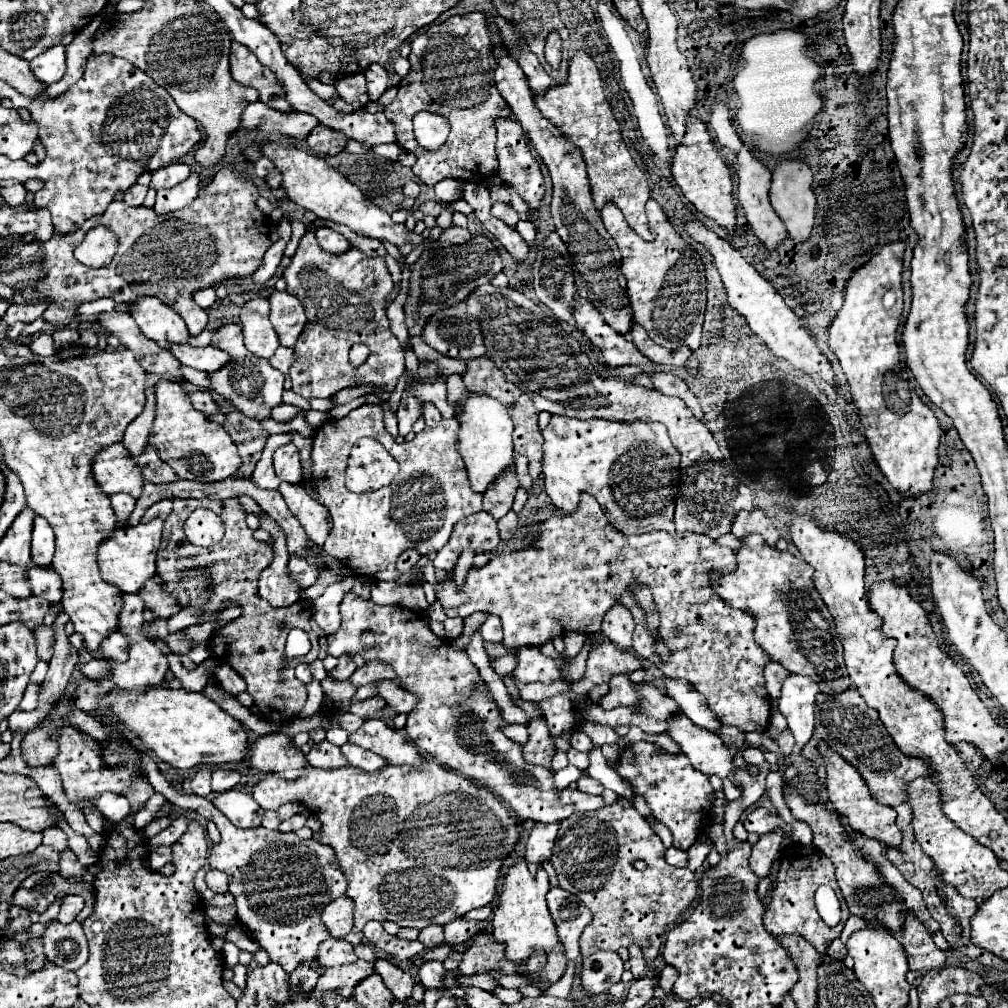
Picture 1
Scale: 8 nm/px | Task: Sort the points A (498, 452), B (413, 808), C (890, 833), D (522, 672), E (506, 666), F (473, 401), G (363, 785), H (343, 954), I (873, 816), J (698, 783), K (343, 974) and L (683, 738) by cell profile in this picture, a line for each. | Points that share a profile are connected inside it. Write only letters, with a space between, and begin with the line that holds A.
A F
B G
C I
D
E
H
J
K
L

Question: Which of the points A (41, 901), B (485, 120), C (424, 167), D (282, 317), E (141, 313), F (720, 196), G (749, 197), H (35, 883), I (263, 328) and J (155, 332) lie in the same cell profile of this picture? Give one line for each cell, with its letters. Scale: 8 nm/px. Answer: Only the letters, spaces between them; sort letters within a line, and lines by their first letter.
A H
B C
D
E J
F
G
I

